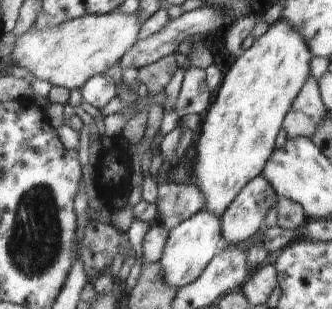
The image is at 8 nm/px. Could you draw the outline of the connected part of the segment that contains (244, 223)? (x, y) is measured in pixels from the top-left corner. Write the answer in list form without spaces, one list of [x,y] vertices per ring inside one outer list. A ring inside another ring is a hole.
[[[263,174],[254,177],[221,216],[224,239],[237,244],[249,241],[264,225],[267,212],[280,200]]]

